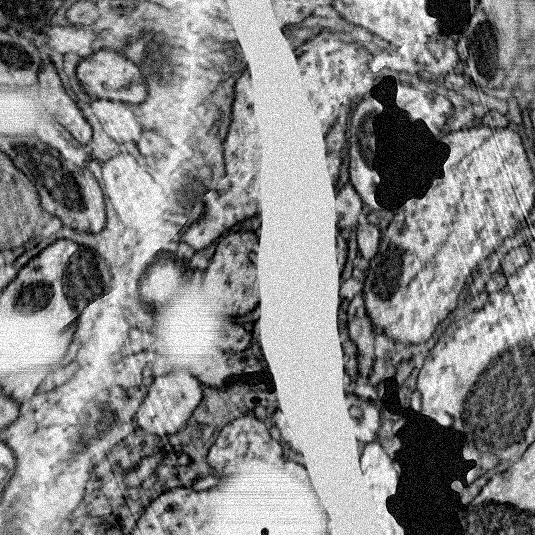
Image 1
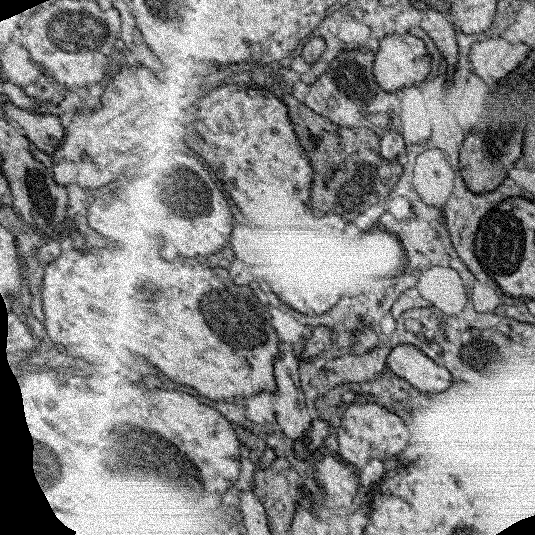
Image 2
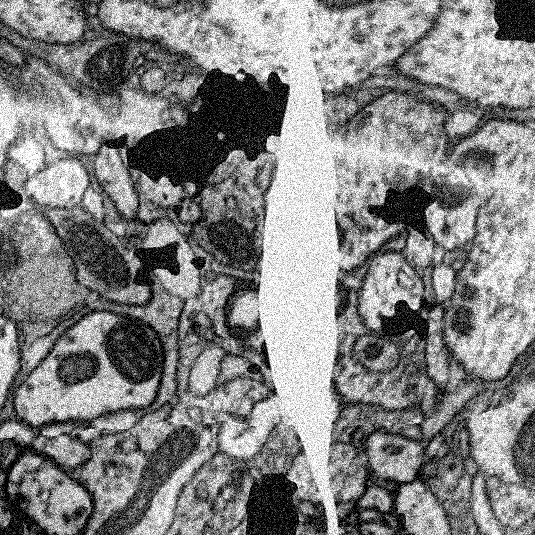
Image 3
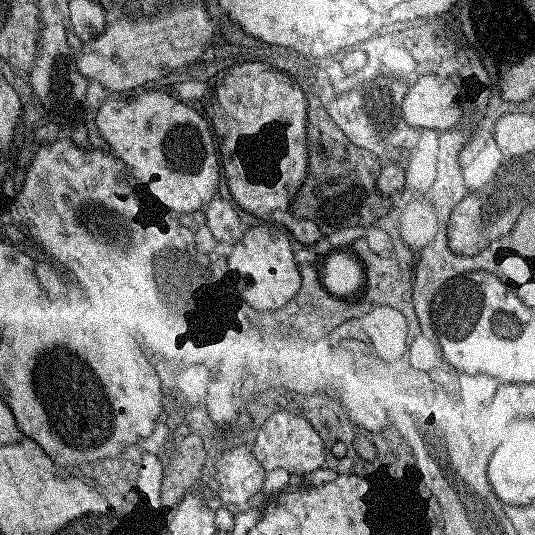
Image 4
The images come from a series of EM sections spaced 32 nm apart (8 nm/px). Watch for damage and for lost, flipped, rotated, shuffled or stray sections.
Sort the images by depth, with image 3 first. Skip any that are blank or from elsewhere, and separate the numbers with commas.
3, 1, 2, 4

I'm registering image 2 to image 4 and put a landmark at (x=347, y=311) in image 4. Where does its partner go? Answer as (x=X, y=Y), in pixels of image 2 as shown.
(x=398, y=286)

